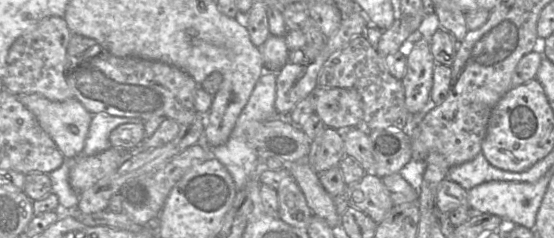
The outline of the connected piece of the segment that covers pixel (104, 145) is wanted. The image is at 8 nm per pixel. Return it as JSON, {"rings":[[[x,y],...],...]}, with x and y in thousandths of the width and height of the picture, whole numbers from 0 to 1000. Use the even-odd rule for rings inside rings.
{"rings":[[[186,471],[166,483],[153,609],[143,655],[173,651],[200,622],[199,559],[213,529],[229,517],[258,521],[260,508],[249,496],[202,487]]]}

